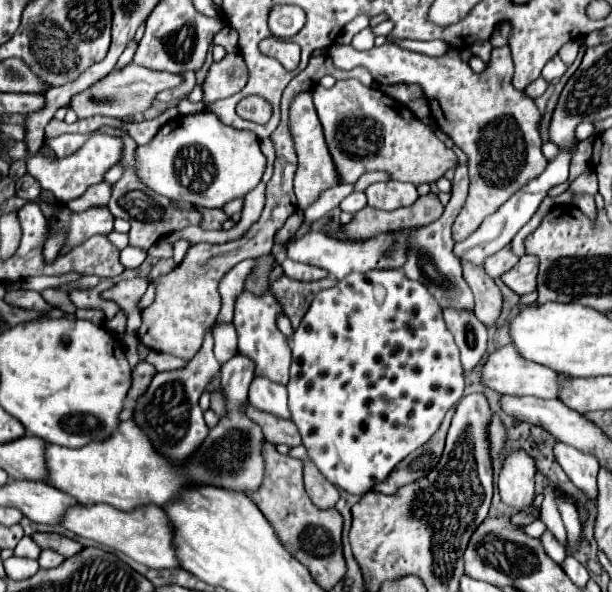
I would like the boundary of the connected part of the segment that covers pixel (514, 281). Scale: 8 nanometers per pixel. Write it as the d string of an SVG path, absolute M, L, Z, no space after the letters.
M522 255L518 265L504 273L502 281L518 295L528 295L536 291L536 275L538 275L538 257Z

